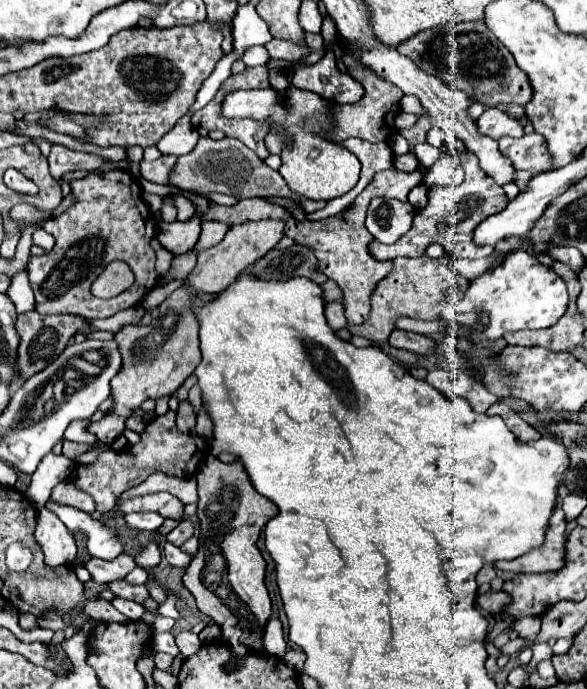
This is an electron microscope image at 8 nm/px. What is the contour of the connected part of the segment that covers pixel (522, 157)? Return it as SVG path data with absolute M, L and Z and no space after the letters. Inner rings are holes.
M525 134L521 138L501 138L499 152L513 162L515 168L545 172L549 170L549 152L539 134Z

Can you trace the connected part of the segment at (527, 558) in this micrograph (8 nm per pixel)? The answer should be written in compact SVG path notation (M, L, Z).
M555 506L545 532L545 542L539 548L533 548L531 552L515 560L495 562L495 568L507 572L553 572L561 568L563 548L565 548L565 514L559 506Z

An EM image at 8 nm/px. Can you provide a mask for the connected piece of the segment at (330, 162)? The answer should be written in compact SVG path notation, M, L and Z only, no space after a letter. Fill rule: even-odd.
M291 84L285 94L279 94L275 88L229 92L221 104L221 116L235 120L251 118L267 122L269 132L279 130L281 136L287 136L287 144L281 152L283 164L279 172L285 178L289 190L309 200L333 200L349 192L357 184L361 170L361 162L357 160L357 156L329 138L329 132L333 132L335 128L331 110L333 106L335 102L325 102L321 96L299 90Z

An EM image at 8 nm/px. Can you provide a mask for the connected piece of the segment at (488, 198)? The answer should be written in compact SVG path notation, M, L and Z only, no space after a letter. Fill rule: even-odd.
M453 150L453 156L465 166L465 180L459 186L433 186L427 192L427 206L419 208L415 218L413 218L413 226L411 230L401 236L395 244L381 244L379 240L373 240L369 244L369 252L373 254L373 258L377 260L393 260L397 256L421 256L425 252L425 248L433 242L443 244L443 248L451 248L455 250L457 244L465 244L467 248L467 240L473 234L473 228L485 220L487 216L503 210L509 202L509 198L503 192L503 186L499 186L497 182L493 182L493 178L489 178L477 158L471 152L457 152Z

